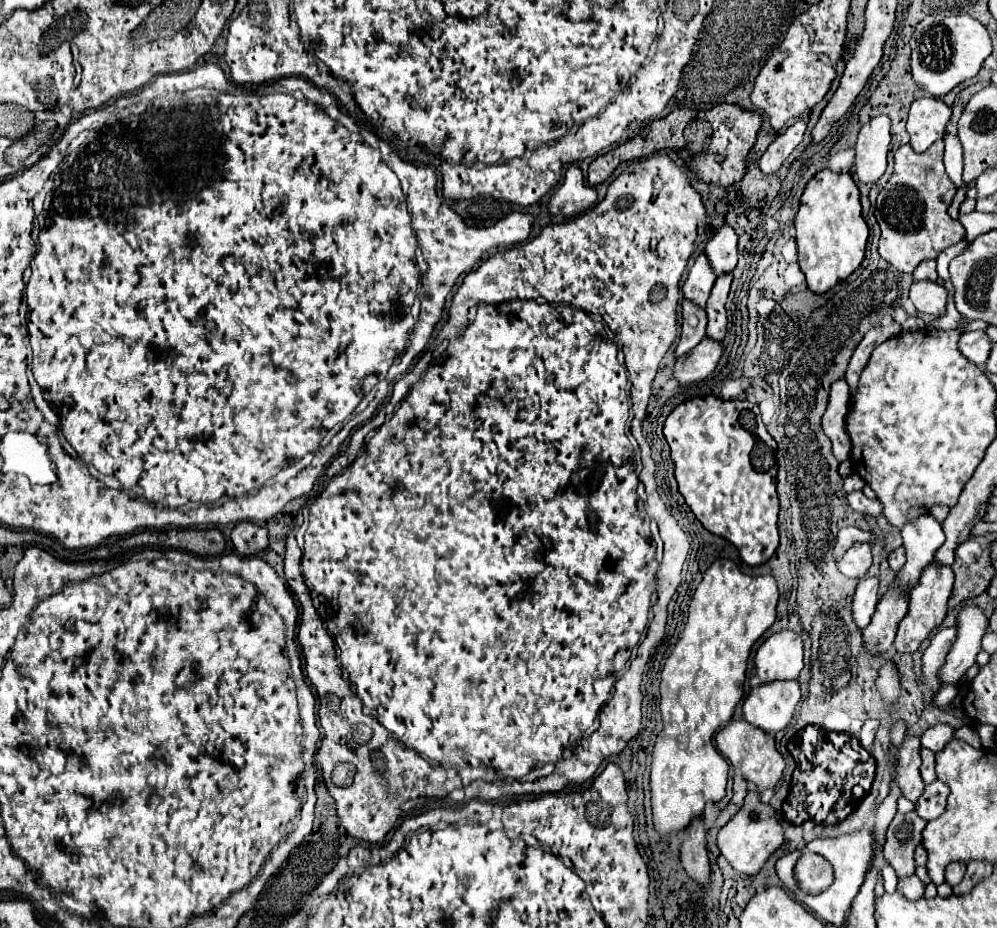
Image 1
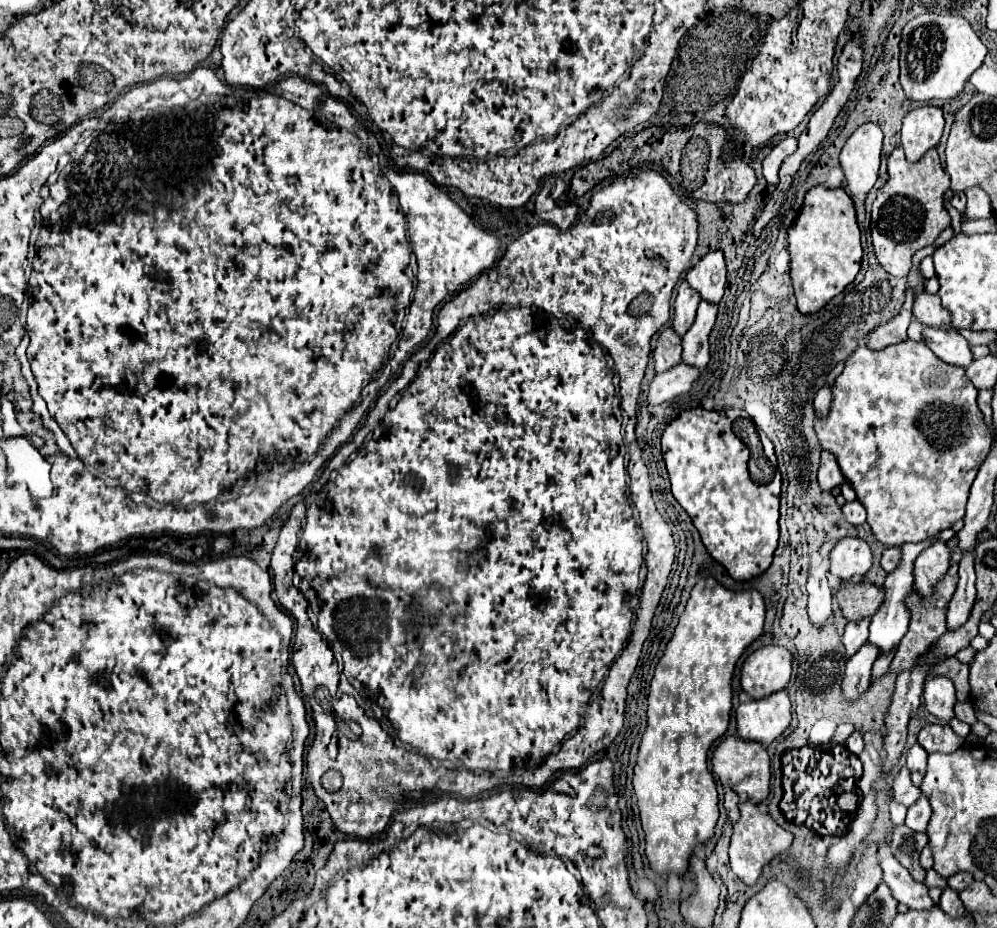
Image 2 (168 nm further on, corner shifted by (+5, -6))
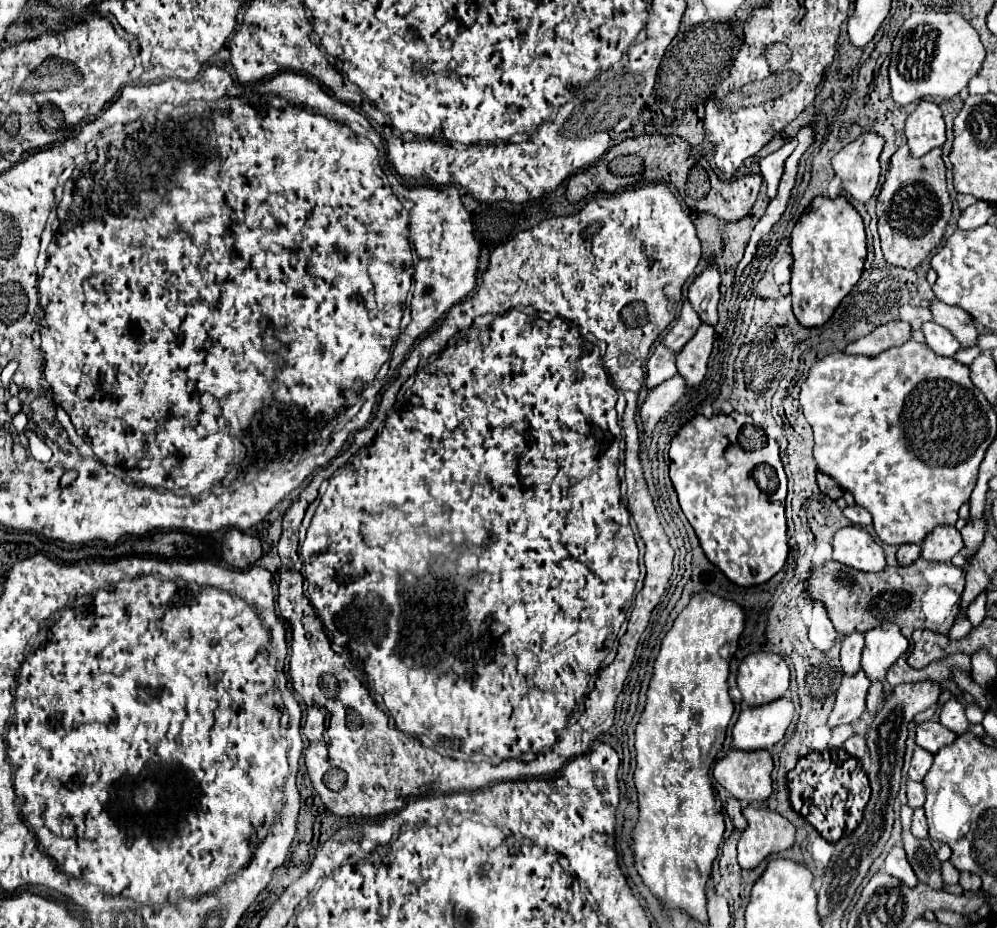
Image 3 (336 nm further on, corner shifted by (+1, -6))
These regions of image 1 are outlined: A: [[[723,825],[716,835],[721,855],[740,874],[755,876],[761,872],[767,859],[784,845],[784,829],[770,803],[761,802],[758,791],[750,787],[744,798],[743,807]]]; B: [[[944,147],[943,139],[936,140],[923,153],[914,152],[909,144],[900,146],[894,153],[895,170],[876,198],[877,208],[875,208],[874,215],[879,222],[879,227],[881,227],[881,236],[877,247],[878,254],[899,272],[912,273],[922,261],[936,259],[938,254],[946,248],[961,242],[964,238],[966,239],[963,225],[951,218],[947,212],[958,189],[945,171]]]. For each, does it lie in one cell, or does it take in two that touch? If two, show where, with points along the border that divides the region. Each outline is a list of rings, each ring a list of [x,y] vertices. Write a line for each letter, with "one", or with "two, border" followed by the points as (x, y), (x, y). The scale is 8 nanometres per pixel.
A: one
B: one

